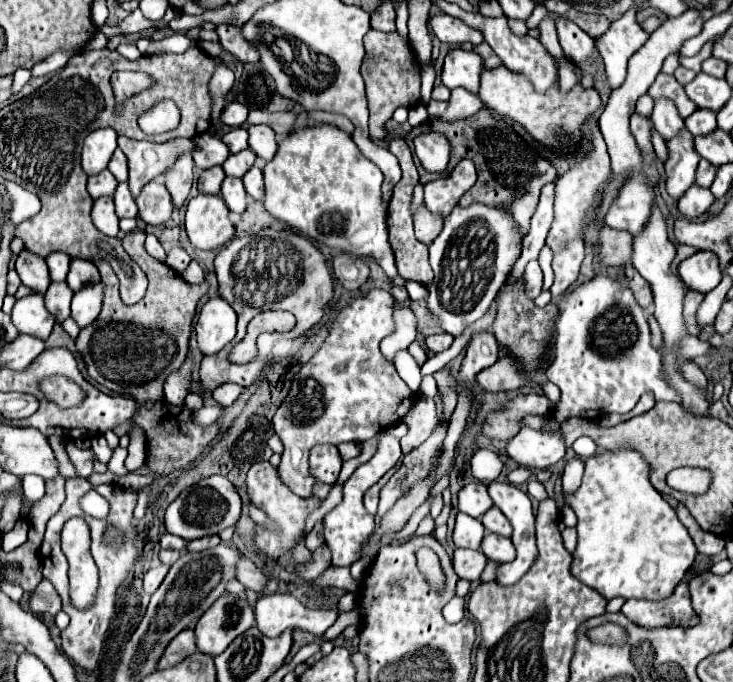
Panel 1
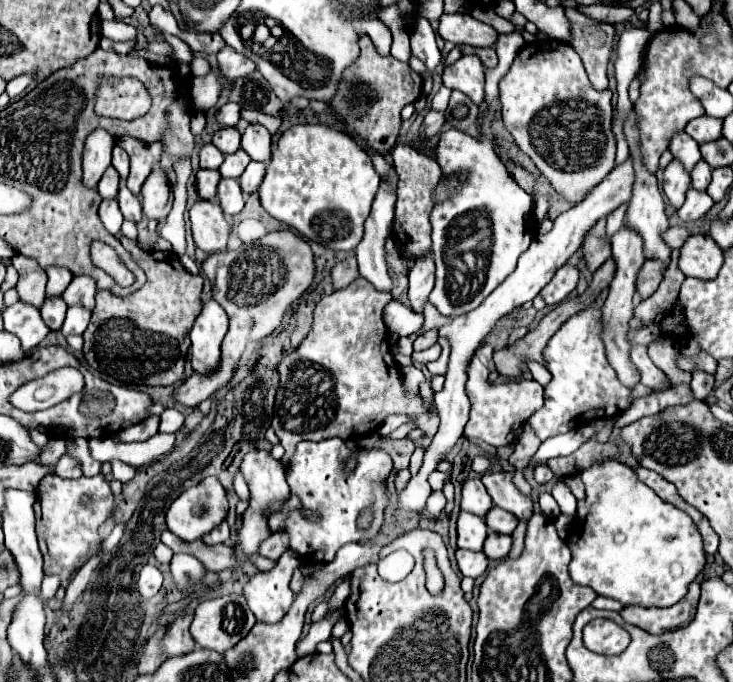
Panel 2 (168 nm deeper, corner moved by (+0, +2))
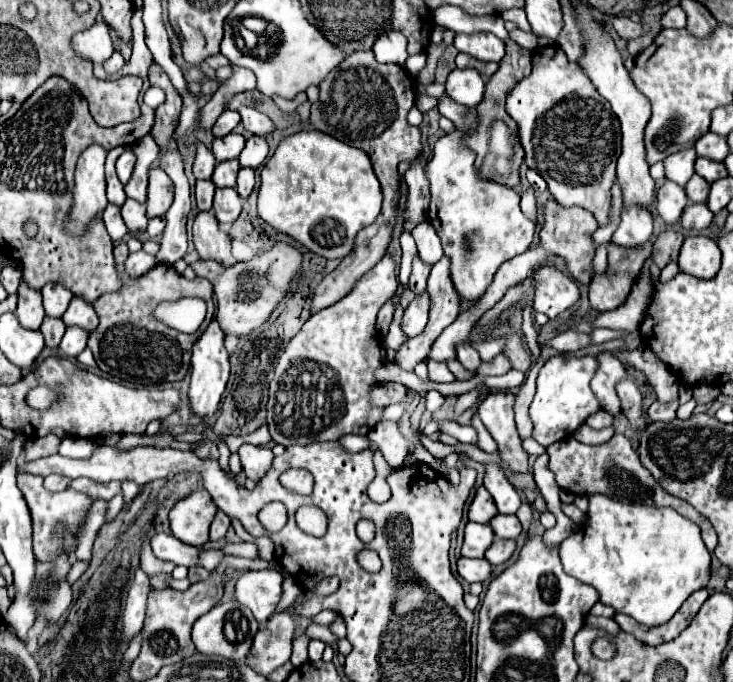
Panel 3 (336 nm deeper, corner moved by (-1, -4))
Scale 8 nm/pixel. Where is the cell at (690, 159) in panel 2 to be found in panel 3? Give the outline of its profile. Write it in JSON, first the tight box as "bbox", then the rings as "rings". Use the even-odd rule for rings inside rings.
{"bbox":[665,148,697,186],"rings":[[[693,148],[671,154],[665,160],[665,178],[671,182],[677,182],[679,186],[685,186],[687,180],[695,174],[695,170],[693,170],[695,160],[697,160],[697,154]]]}

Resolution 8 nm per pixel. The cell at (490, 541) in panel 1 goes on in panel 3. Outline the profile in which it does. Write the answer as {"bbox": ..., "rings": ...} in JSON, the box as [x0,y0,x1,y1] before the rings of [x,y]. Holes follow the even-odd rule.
{"bbox":[485,538,515,566],"rings":[[[495,538],[495,540],[493,540],[493,544],[489,546],[489,550],[487,550],[485,558],[487,558],[493,566],[497,566],[497,564],[507,562],[507,560],[513,556],[513,552],[515,552],[515,540]]]}

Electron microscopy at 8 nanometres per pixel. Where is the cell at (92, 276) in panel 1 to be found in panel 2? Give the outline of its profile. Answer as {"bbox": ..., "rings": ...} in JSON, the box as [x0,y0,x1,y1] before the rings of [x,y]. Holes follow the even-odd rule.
{"bbox":[62,274,96,308],"rings":[[[76,274],[62,294],[68,306],[82,304],[86,308],[94,308],[94,296],[96,296],[96,284],[86,274]]]}

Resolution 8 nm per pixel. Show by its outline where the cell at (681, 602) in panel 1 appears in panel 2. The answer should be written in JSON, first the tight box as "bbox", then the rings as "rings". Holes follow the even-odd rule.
{"bbox":[620,582,700,634],"rings":[[[698,582],[688,586],[688,594],[670,608],[644,608],[644,606],[626,606],[620,616],[628,624],[636,624],[650,634],[662,634],[668,630],[676,630],[684,624],[690,624],[696,616],[696,604],[700,598]]]}

